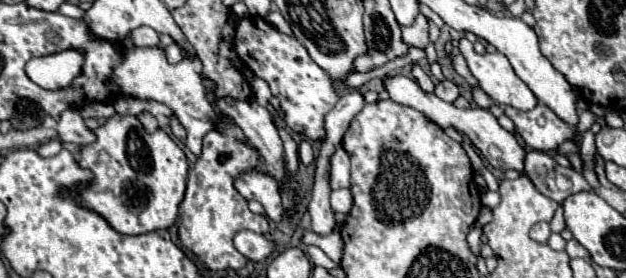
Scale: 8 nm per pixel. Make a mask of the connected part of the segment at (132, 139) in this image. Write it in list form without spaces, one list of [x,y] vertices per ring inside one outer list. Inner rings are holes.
[[[115,114],[95,134],[97,140],[81,148],[79,160],[95,178],[89,186],[75,188],[77,200],[85,208],[99,212],[121,234],[147,234],[173,226],[189,170],[183,150],[163,130],[147,134],[135,116]],[[101,152],[109,154],[107,162],[99,160]]]

